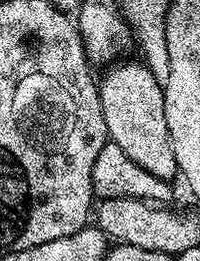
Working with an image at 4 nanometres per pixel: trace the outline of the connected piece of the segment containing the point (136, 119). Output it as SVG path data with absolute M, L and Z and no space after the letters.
M135 60L135 62L125 63L124 66L119 65L112 65L108 69L112 70L98 83L99 99L105 116L108 139L115 142L117 148L121 148L121 152L125 152L129 160L133 160L133 164L141 164L145 172L158 178L174 179L179 174L179 169L177 168L177 156L173 156L173 140L169 136L169 123L165 120L163 83L155 79L153 72L149 72L149 68L144 66L142 61Z

